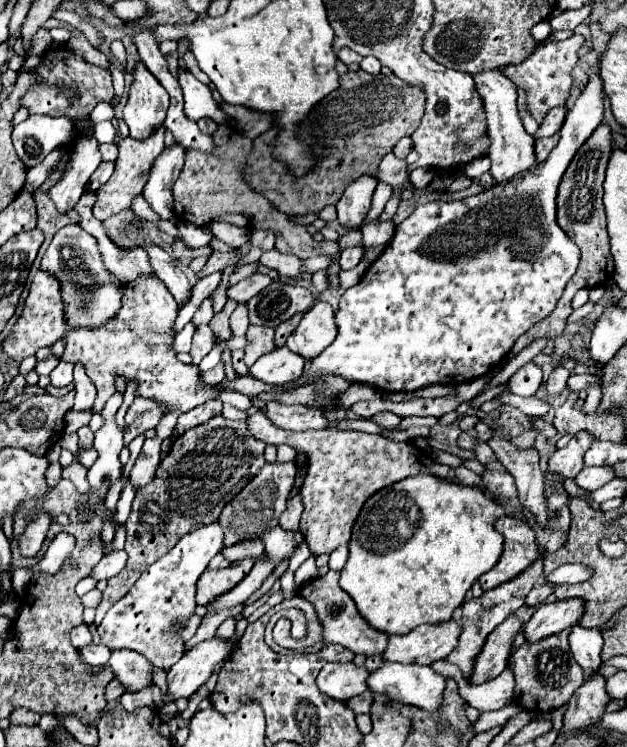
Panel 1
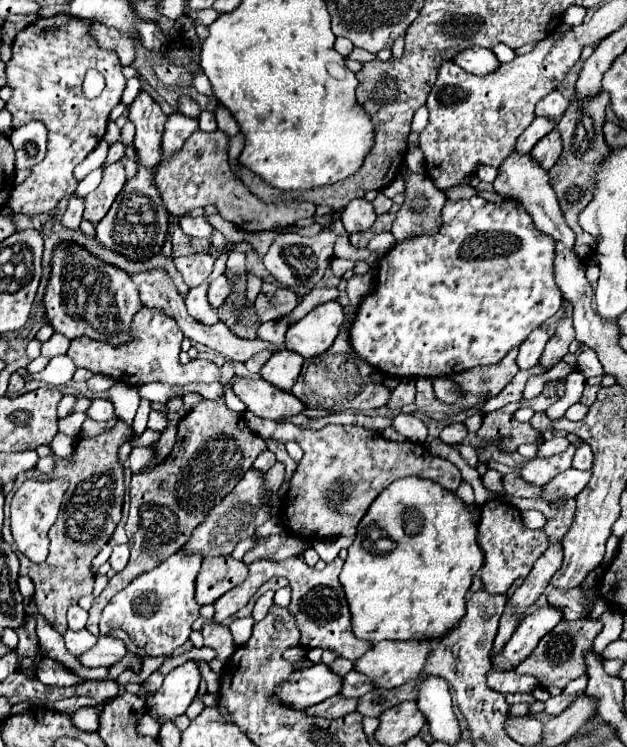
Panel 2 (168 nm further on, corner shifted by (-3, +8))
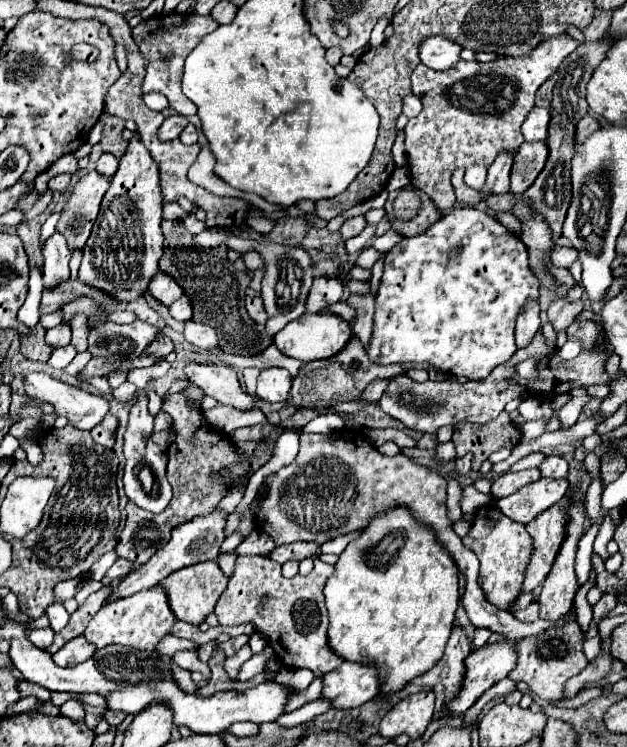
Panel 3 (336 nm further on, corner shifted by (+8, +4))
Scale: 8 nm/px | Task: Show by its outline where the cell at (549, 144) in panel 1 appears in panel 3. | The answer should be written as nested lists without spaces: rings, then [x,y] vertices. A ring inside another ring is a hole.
[[[524,142],[514,158],[512,174],[510,174],[510,192],[522,194],[532,186],[544,162],[548,158],[548,148],[544,142]]]

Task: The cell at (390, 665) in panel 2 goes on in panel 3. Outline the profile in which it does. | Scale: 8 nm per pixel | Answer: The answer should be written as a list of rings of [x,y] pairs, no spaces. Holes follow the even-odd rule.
[[[344,662],[324,676],[322,696],[332,700],[334,708],[356,708],[382,690],[382,680],[372,664]]]

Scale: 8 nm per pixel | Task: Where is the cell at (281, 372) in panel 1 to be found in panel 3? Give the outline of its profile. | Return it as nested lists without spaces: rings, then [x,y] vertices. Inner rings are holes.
[[[264,368],[258,376],[256,396],[266,402],[286,402],[290,386],[292,386],[290,372],[284,372],[282,368]]]

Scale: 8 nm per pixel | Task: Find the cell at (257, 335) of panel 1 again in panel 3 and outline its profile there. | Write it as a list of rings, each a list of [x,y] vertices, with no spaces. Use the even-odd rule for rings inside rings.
[[[244,368],[244,384],[246,384],[248,394],[256,392],[256,376],[258,374],[260,374],[258,368]]]

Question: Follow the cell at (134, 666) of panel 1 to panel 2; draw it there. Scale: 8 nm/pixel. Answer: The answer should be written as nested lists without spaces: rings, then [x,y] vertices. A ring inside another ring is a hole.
[[[99,636],[95,648],[83,652],[83,656],[79,656],[77,660],[89,668],[95,668],[95,666],[109,668],[115,662],[119,662],[125,654],[127,654],[127,648],[125,648],[123,640],[119,640],[115,636]]]

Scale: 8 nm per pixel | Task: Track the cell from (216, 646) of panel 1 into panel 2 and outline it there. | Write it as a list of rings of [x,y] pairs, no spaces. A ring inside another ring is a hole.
[[[193,660],[185,662],[183,666],[177,666],[165,676],[165,682],[157,690],[157,694],[147,700],[147,712],[159,724],[173,722],[177,716],[185,714],[185,710],[193,702],[199,682],[201,676]]]

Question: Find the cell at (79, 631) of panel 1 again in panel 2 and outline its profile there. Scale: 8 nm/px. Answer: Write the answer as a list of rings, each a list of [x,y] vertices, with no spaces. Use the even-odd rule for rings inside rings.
[[[73,604],[73,608],[67,610],[67,620],[69,620],[69,628],[71,628],[71,630],[81,630],[81,628],[85,628],[87,612],[85,612],[81,606]]]

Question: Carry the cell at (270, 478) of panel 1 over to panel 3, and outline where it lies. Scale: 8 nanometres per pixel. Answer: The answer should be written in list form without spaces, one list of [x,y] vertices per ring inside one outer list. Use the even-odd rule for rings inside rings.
[[[212,510],[210,514],[206,516],[198,516],[186,524],[180,524],[174,532],[172,532],[172,538],[170,542],[160,548],[160,552],[156,552],[156,556],[150,558],[150,562],[136,570],[136,572],[130,572],[120,588],[116,588],[116,592],[108,598],[108,600],[116,600],[116,598],[124,598],[124,596],[130,596],[134,592],[140,592],[144,588],[150,588],[152,584],[158,584],[160,580],[164,580],[166,576],[170,576],[172,572],[180,570],[180,568],[186,568],[186,566],[192,566],[192,564],[198,564],[198,562],[206,562],[206,560],[218,560],[220,556],[220,546],[226,538],[224,534],[224,528],[226,528],[226,518],[228,514],[222,512],[222,510]]]

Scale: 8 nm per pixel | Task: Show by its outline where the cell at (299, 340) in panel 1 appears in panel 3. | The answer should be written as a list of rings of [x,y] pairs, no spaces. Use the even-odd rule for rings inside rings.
[[[306,312],[300,318],[288,322],[274,336],[274,344],[282,354],[296,358],[296,360],[302,360],[302,362],[310,362],[310,360],[316,360],[316,358],[332,356],[334,352],[344,348],[344,344],[348,342],[350,336],[352,336],[352,328],[340,316],[336,316],[332,312],[320,312],[320,314],[308,314]]]

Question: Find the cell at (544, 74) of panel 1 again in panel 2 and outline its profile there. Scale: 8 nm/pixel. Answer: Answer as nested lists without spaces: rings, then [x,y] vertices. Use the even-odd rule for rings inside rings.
[[[553,90],[547,98],[543,98],[543,100],[537,104],[535,114],[537,114],[537,116],[547,116],[547,118],[559,122],[559,118],[565,114],[567,106],[569,106],[569,100],[565,100],[557,90]]]

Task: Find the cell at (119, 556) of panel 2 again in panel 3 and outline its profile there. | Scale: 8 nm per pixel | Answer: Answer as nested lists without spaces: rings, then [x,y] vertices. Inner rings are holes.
[[[118,558],[118,560],[114,562],[114,566],[106,572],[106,576],[108,576],[108,578],[126,576],[126,574],[130,572],[130,568],[132,568],[132,562],[128,562],[128,560],[124,560],[124,558]]]

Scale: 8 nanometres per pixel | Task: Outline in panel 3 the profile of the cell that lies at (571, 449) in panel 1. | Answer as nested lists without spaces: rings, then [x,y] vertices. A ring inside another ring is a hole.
[[[528,468],[520,472],[504,472],[500,474],[494,484],[492,484],[492,496],[494,498],[504,498],[514,492],[518,492],[522,486],[536,482],[540,478],[540,468]]]

